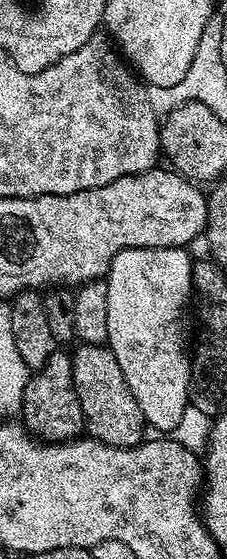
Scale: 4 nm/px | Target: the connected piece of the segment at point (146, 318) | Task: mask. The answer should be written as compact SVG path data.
M160 246L145 250L123 250L113 260L105 281L109 292L109 336L106 345L110 346L121 372L125 372L125 384L137 396L141 404L143 421L155 432L171 432L183 422L183 413L188 413L187 389L191 375L189 343L191 334L187 331L187 305L193 302L191 268L193 259L186 249L178 246Z

